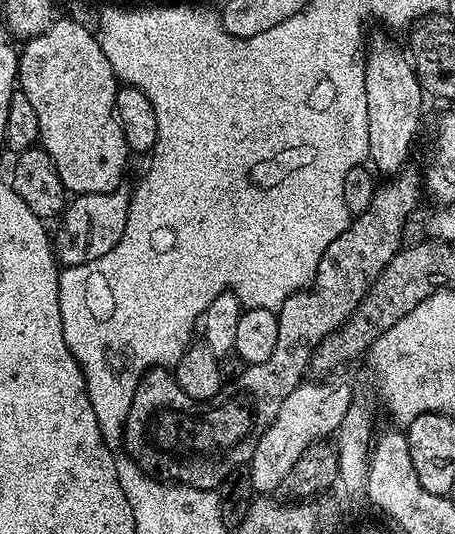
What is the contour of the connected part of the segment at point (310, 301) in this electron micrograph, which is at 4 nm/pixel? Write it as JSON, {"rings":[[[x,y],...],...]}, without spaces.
{"rings":[[[409,169],[393,174],[388,184],[379,186],[373,193],[373,203],[367,211],[349,222],[348,228],[330,245],[316,266],[316,275],[303,291],[296,291],[278,309],[278,345],[266,361],[254,363],[243,368],[244,372],[232,384],[221,386],[220,394],[214,398],[201,401],[192,399],[178,384],[175,374],[164,369],[148,372],[140,381],[140,387],[134,393],[130,413],[124,422],[122,447],[125,447],[127,458],[135,461],[143,470],[153,477],[164,481],[183,483],[185,487],[197,487],[203,491],[216,491],[225,481],[231,480],[243,465],[251,464],[252,454],[262,437],[262,433],[278,417],[282,401],[294,393],[294,389],[305,382],[312,363],[314,349],[323,339],[338,330],[346,320],[360,308],[360,302],[368,296],[368,290],[374,280],[382,273],[387,263],[402,250],[404,226],[408,218],[416,211],[420,203],[422,179]]]}

